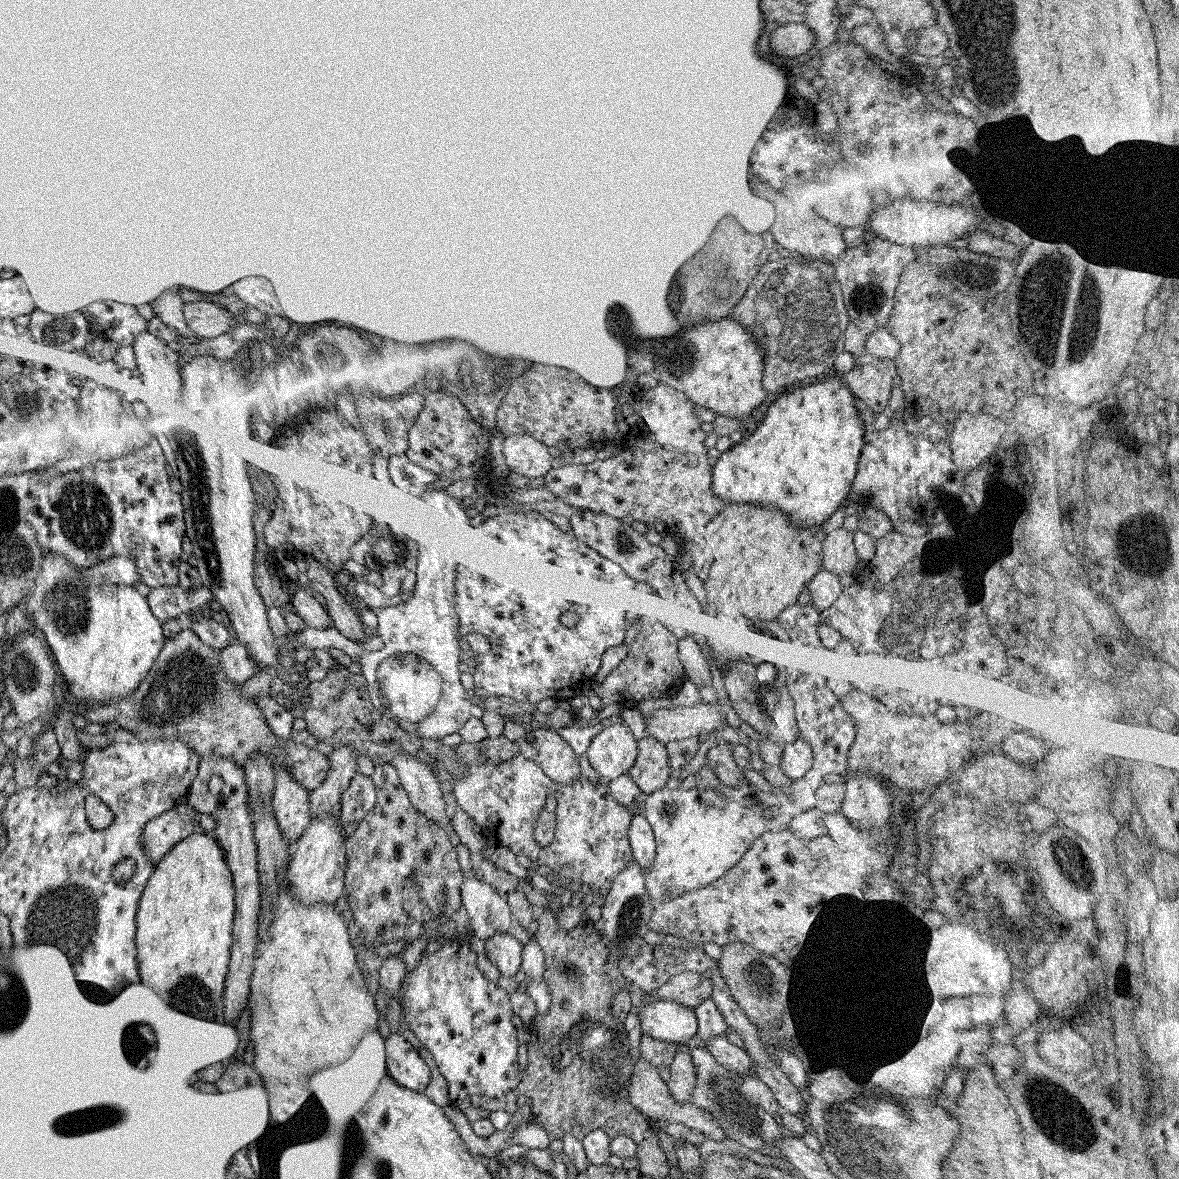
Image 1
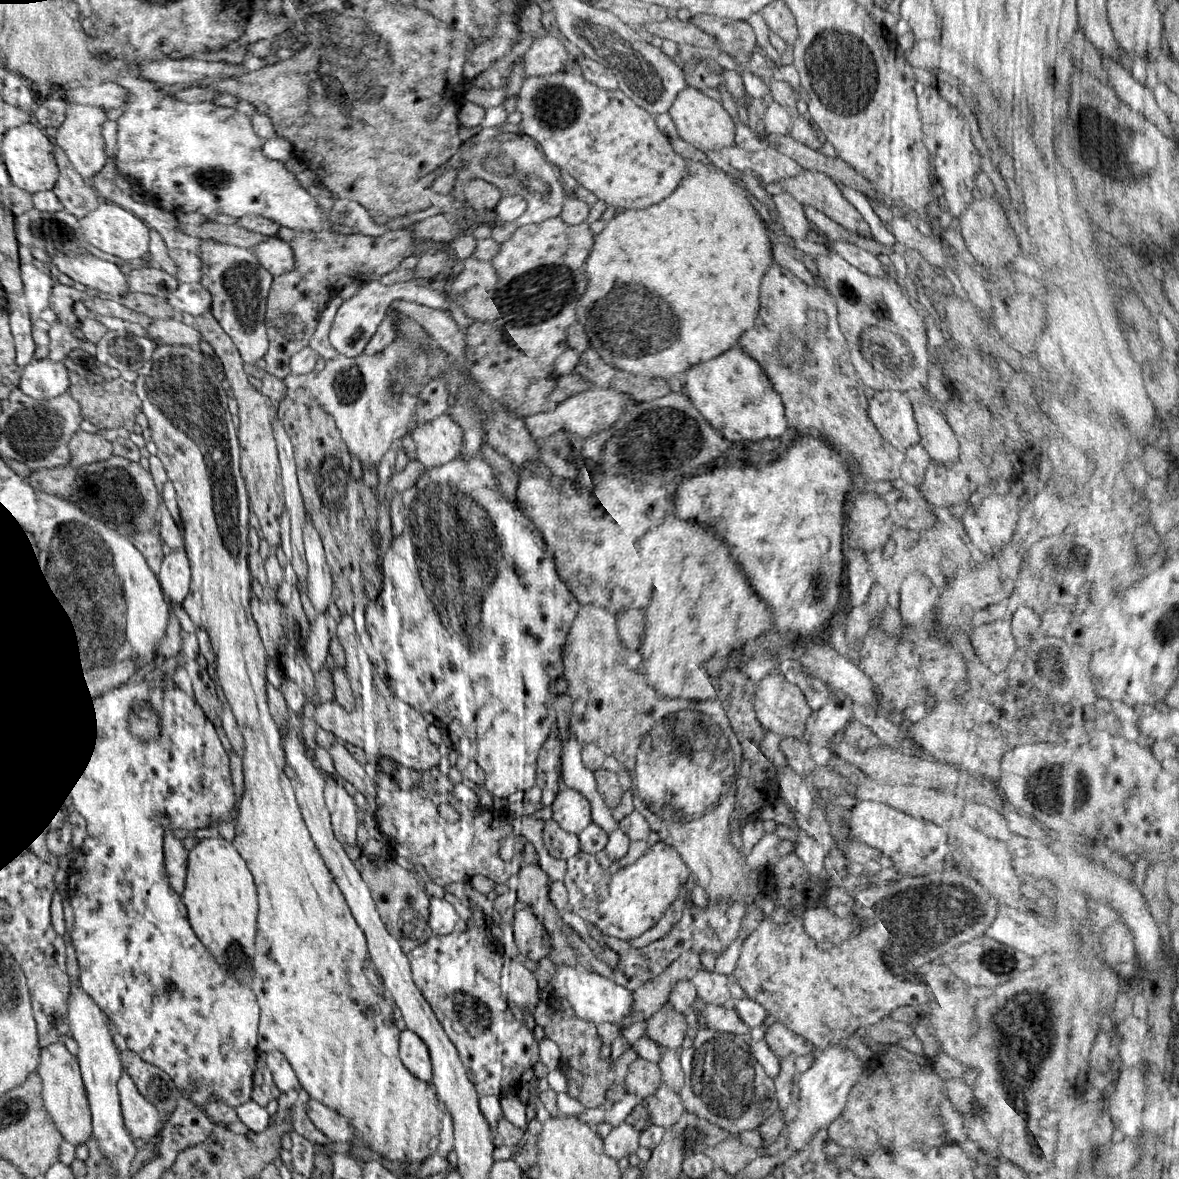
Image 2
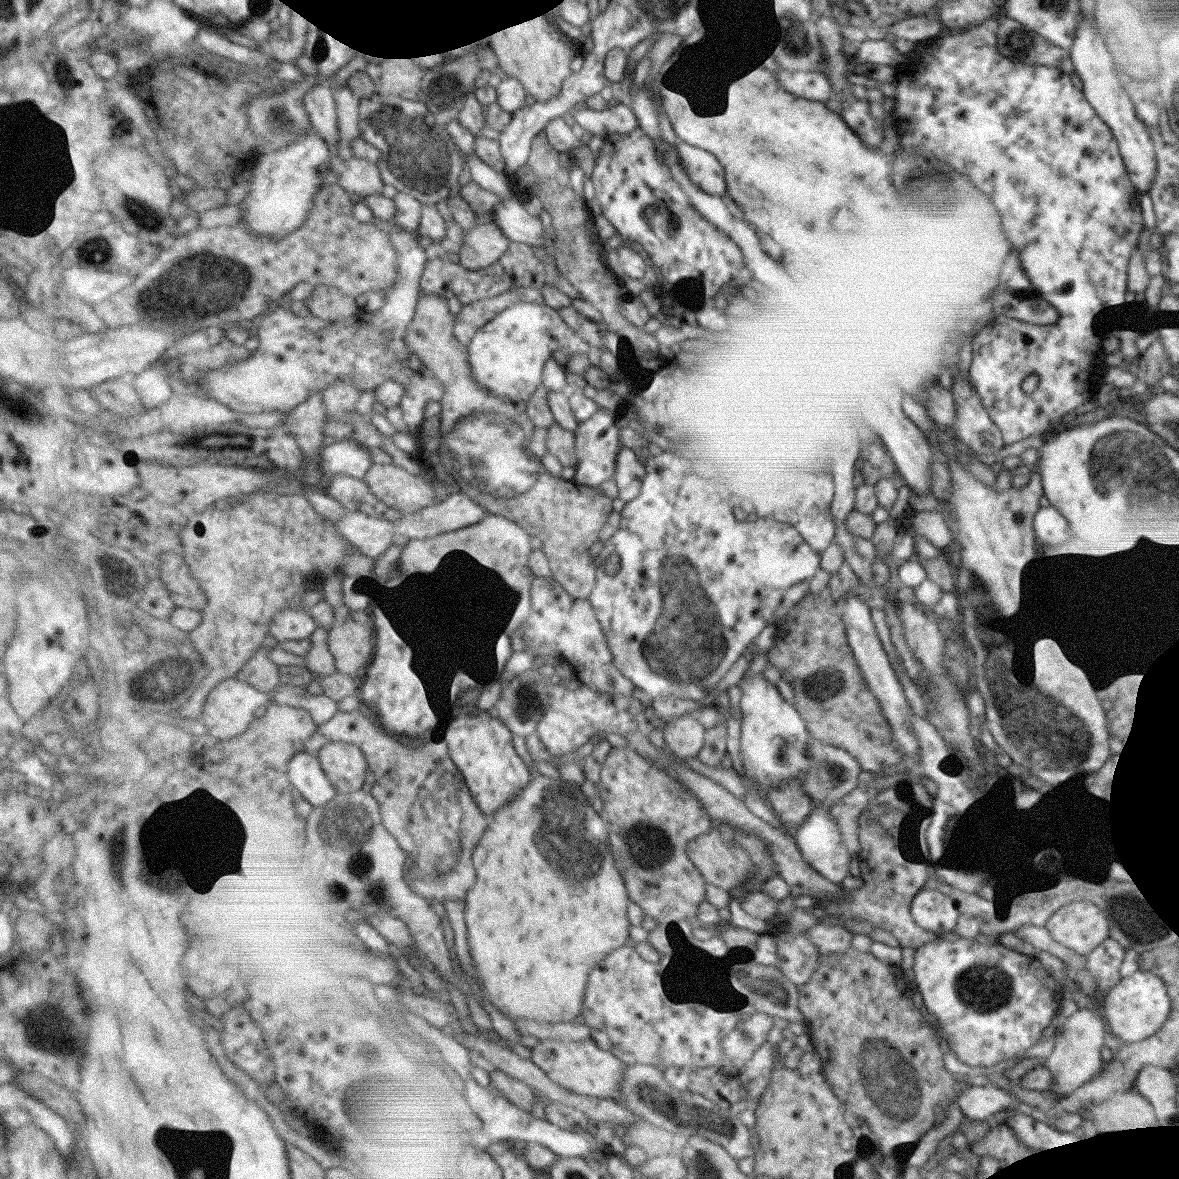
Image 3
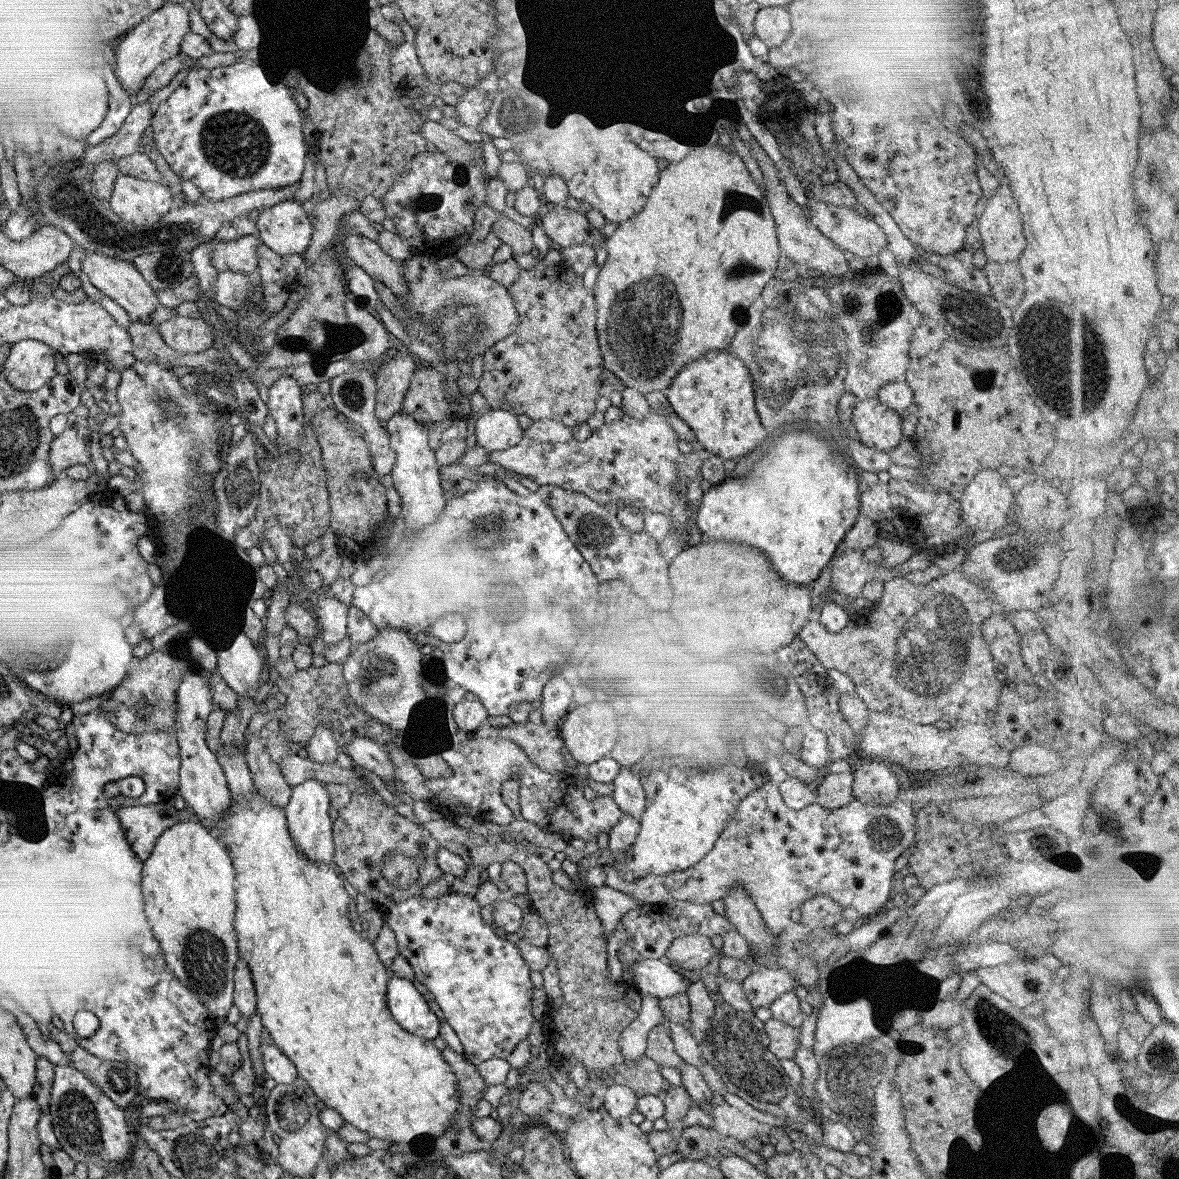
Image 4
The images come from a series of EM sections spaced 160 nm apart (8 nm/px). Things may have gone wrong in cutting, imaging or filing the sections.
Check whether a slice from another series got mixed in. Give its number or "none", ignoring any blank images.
none

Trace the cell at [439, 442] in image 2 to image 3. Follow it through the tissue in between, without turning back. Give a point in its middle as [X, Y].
[683, 736]

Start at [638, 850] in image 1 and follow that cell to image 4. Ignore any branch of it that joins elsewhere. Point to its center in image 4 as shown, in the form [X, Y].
[628, 793]

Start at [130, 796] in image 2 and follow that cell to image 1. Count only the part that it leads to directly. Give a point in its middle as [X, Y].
[73, 950]

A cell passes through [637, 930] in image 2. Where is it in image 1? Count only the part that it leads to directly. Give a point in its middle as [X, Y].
[699, 836]

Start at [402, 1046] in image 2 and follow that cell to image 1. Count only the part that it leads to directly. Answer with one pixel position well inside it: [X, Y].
[407, 1069]

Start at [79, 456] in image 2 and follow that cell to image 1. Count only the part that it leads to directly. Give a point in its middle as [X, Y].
[100, 403]

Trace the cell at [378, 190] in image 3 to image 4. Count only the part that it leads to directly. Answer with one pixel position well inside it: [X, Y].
[784, 1040]

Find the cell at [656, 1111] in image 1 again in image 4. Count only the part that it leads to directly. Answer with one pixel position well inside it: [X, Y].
[660, 1048]

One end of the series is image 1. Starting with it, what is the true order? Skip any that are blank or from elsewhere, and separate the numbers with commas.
1, 4, 3, 2

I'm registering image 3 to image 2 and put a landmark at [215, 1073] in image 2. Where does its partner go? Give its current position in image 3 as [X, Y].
[948, 81]

